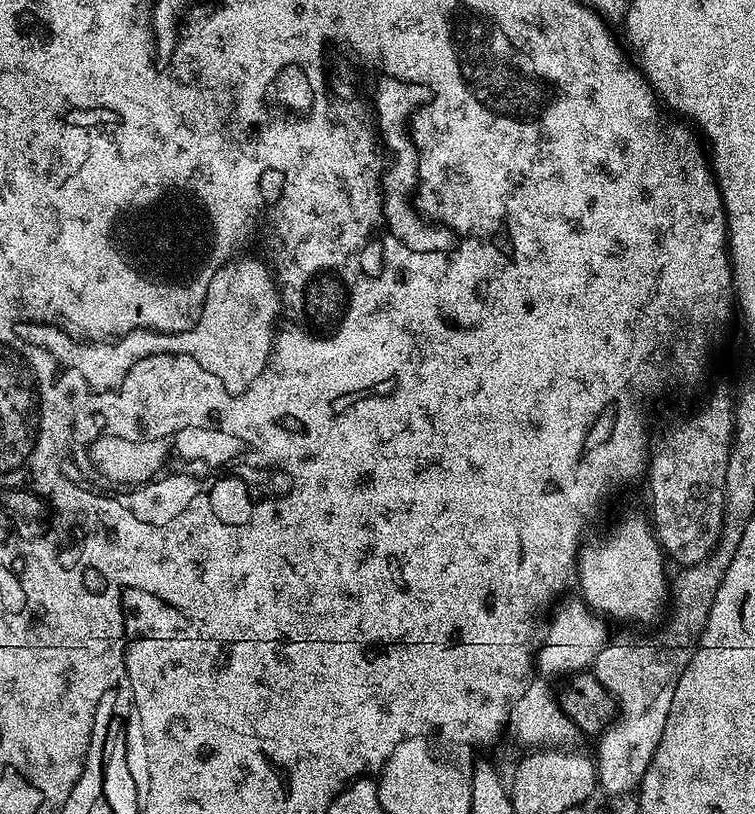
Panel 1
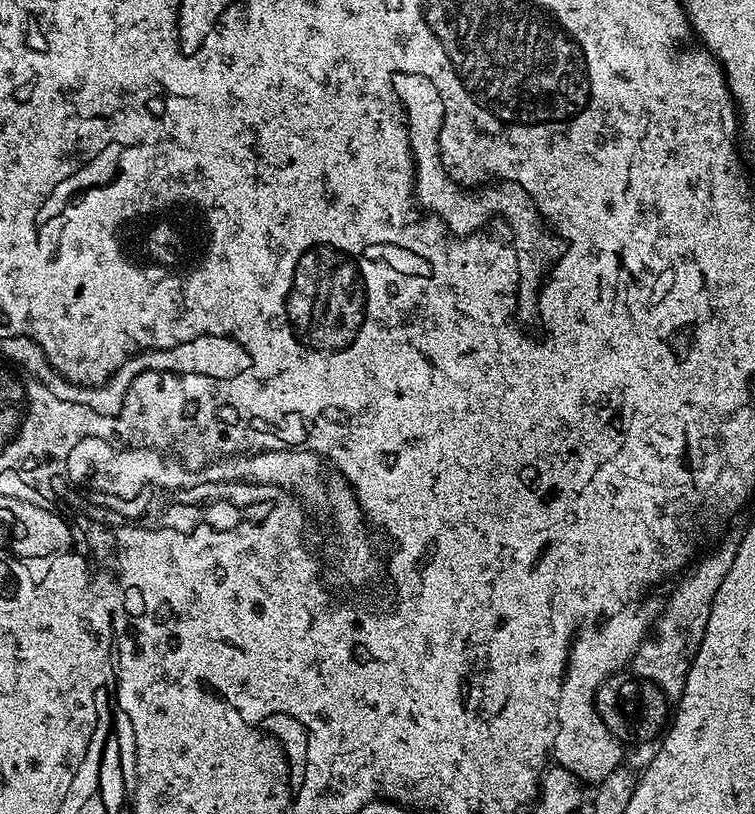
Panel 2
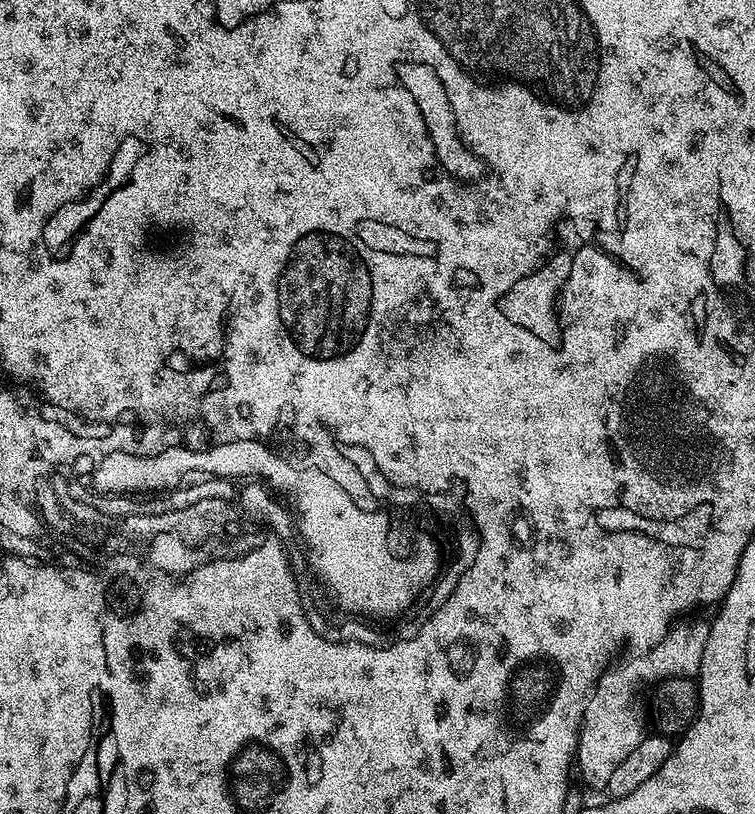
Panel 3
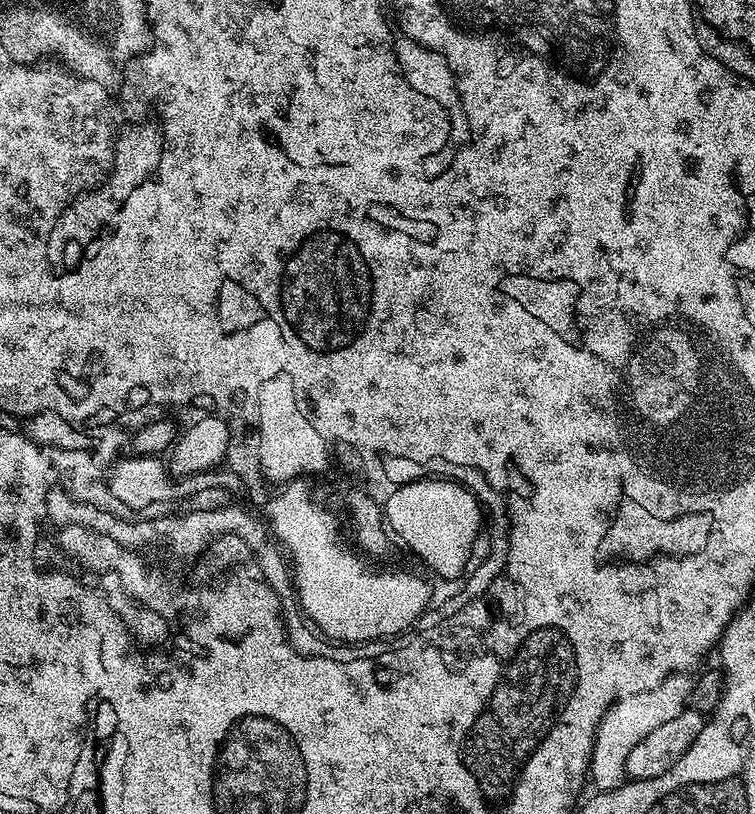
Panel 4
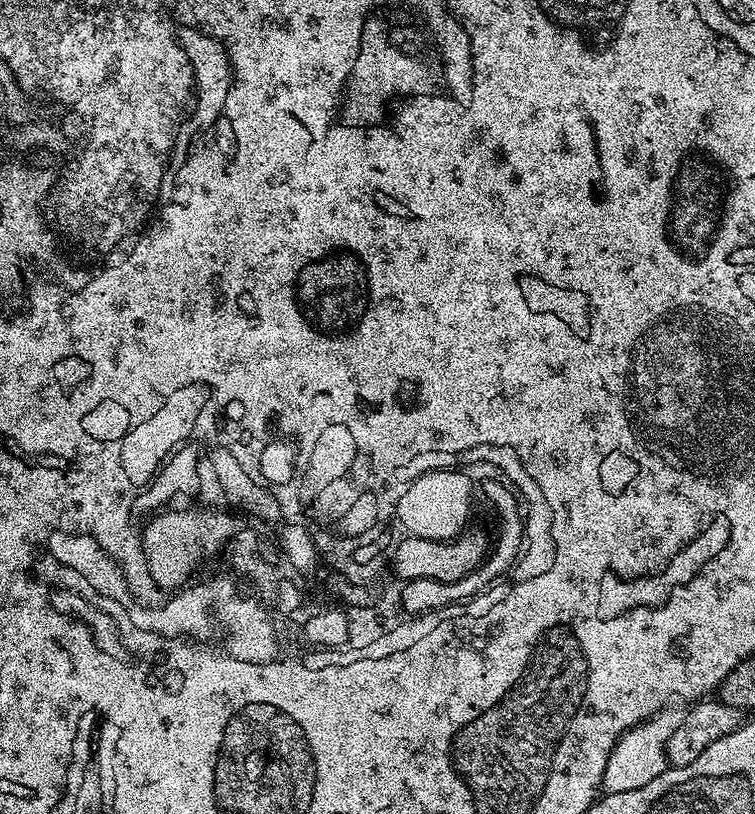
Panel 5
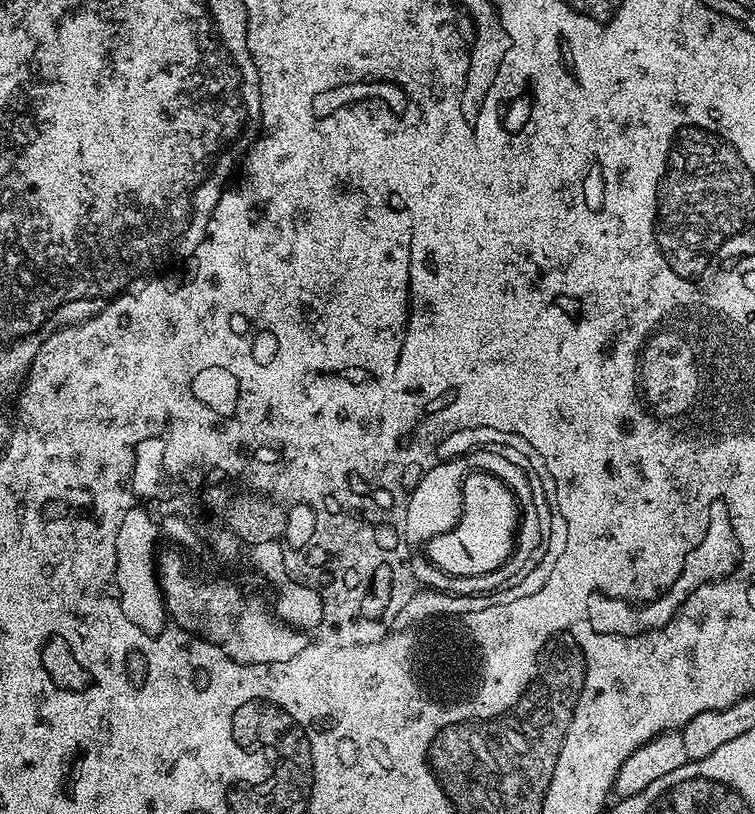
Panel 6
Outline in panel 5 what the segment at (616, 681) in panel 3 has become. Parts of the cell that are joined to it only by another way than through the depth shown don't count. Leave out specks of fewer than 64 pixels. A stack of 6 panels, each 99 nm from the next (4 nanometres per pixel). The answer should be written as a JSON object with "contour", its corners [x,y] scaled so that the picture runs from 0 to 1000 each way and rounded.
{"contour":[[[881,867],[872,871],[860,885],[853,885],[833,899],[828,899],[820,912],[808,921],[796,963],[796,969],[803,975],[849,969],[850,966],[856,966],[881,947],[885,942],[882,912],[887,909],[887,902],[893,902],[893,897],[898,897],[898,892],[903,892],[903,882],[907,877],[905,869],[890,869]]]}

